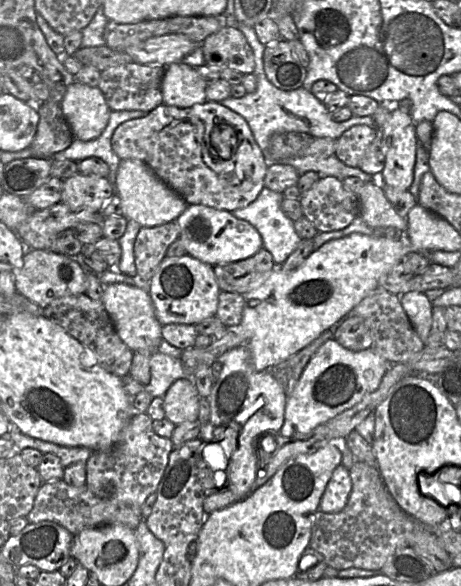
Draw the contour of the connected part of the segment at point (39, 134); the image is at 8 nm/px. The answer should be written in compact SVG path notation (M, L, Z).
M46 101L37 105L39 122L30 148L37 158L50 158L68 148L74 136L59 104Z

